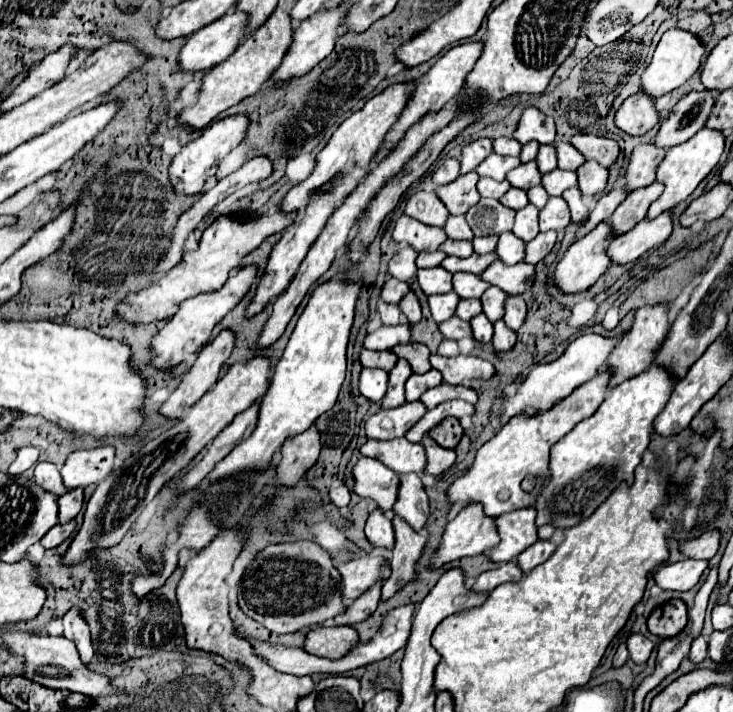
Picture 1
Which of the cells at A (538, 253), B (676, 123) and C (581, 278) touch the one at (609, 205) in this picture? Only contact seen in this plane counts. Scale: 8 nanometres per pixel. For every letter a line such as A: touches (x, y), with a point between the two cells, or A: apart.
A: apart
B: apart
C: touches (592, 229)

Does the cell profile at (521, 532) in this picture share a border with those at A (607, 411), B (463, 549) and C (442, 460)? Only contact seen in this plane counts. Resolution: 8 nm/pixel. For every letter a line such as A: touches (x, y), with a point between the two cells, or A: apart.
A: touches (535, 516)
B: touches (497, 534)
C: apart

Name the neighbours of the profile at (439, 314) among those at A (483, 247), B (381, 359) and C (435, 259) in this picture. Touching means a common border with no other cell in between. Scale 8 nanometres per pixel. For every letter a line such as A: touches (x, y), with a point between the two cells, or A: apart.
A: apart
B: apart
C: apart

